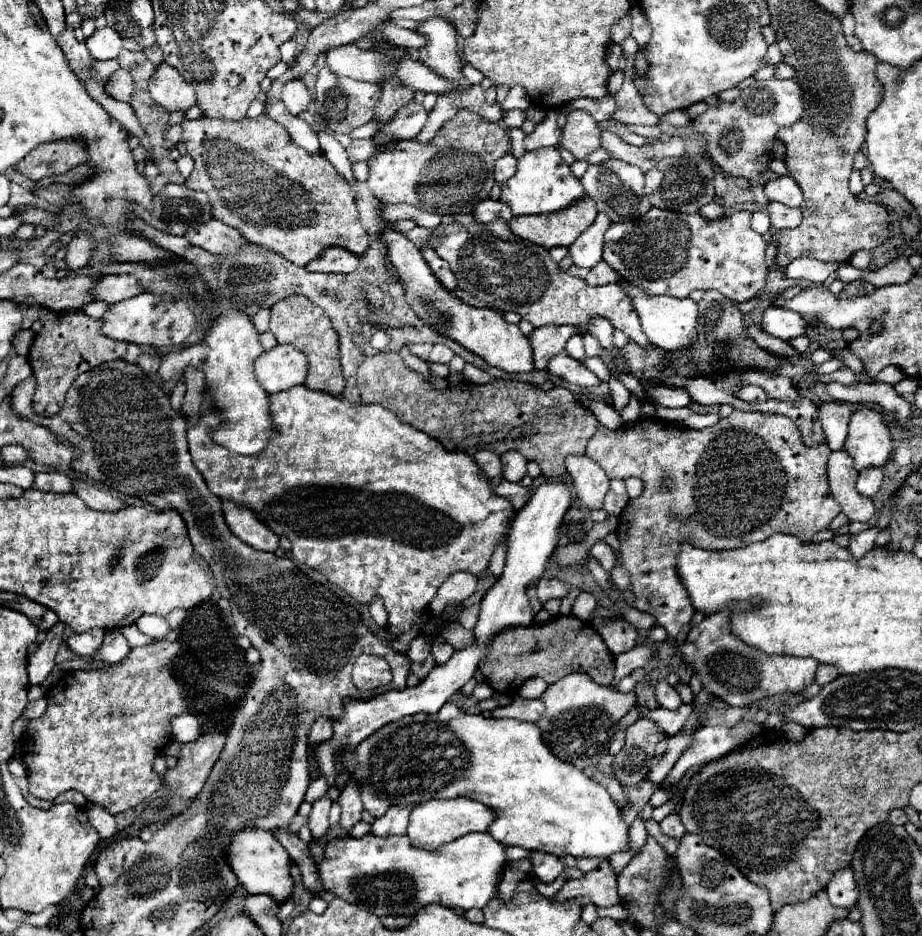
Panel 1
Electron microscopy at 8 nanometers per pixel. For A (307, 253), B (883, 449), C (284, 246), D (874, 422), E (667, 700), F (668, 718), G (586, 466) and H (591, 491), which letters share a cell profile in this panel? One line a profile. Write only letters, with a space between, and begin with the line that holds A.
A C
B D
E
F
G H

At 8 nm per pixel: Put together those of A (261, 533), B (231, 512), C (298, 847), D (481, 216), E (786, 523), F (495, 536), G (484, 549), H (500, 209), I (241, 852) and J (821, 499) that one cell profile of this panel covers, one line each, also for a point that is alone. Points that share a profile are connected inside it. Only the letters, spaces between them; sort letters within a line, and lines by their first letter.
A B
C
D H
E J
F G
I

